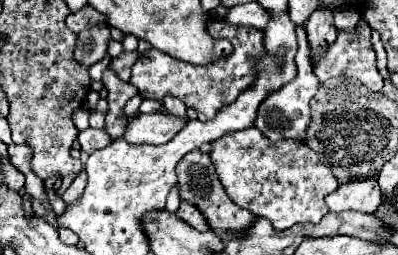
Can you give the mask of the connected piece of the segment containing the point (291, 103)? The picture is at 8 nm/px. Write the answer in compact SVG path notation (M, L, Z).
M297 25L297 43L299 43L299 51L295 55L295 65L297 65L297 75L293 81L289 81L287 85L283 85L279 91L271 93L261 105L259 105L259 123L255 123L255 127L259 131L263 131L263 135L267 135L271 141L279 141L279 139L299 139L303 141L307 123L309 123L309 101L315 95L319 81L315 79L315 73L311 71L311 49L309 49L309 41L307 41L307 33L303 25Z

